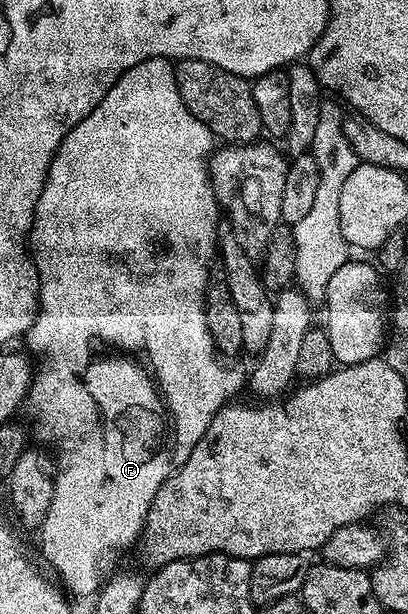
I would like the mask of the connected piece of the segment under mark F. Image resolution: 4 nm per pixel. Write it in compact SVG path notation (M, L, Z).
M149 59L144 61L140 65L136 65L132 69L128 69L128 73L124 73L116 81L116 85L112 85L110 92L104 97L104 101L100 101L100 105L96 105L96 109L92 109L92 113L88 113L88 117L84 117L84 121L80 121L80 125L76 125L68 133L68 137L64 137L64 141L60 145L60 149L54 154L54 160L52 165L48 169L48 175L44 181L44 189L40 193L40 201L36 205L34 210L34 225L30 228L30 237L28 240L28 246L34 256L34 264L38 270L38 280L40 281L40 293L38 294L38 316L34 318L34 324L30 327L29 331L24 336L24 343L27 343L31 347L29 350L42 358L42 367L37 368L34 376L34 382L30 385L30 392L26 395L25 406L30 407L30 421L34 427L32 428L32 435L42 443L54 447L58 455L58 473L55 472L53 476L54 489L52 495L52 505L48 509L48 517L44 521L44 525L40 528L40 535L42 535L42 555L48 562L54 566L56 574L62 578L61 586L65 588L69 594L74 595L89 595L94 597L98 594L99 588L104 583L104 576L102 577L102 566L106 563L106 558L113 553L117 547L126 547L134 539L134 534L141 532L144 527L144 520L148 509L152 505L152 501L156 497L156 493L160 489L160 485L164 485L164 481L171 473L178 469L178 466L185 461L188 457L188 453L192 453L192 449L196 449L196 445L200 441L200 437L204 437L204 433L208 429L208 425L212 421L212 417L216 417L216 413L221 407L226 406L235 398L234 395L241 387L244 387L244 375L241 375L238 371L229 371L220 358L220 352L215 347L210 334L208 333L208 321L206 320L206 289L211 282L212 274L210 275L209 267L210 262L215 262L216 248L220 238L220 230L218 231L218 215L220 219L220 208L218 200L214 197L214 190L210 184L210 169L208 166L208 160L211 158L212 152L216 147L216 136L208 129L208 125L204 125L200 122L191 111L186 108L186 105L180 93L178 92L178 86L174 80L175 64L168 59Z

